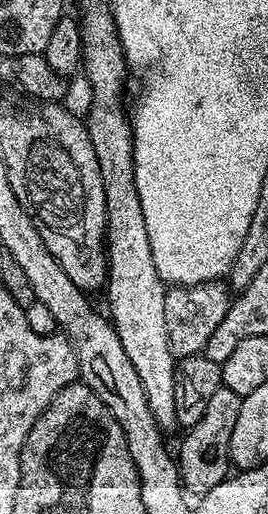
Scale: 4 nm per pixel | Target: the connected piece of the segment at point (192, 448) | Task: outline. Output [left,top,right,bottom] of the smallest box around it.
[178,385,241,496]

